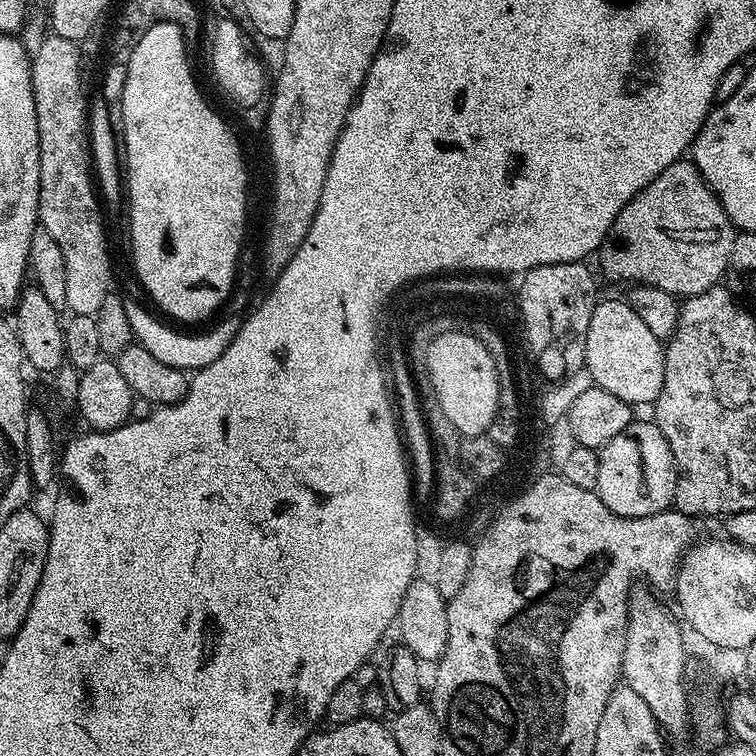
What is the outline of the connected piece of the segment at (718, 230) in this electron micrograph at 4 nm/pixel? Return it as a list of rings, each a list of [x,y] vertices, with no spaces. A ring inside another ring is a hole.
[[[681,158],[666,166],[666,170],[662,170],[662,174],[650,182],[650,186],[643,188],[620,211],[598,249],[600,268],[612,280],[632,280],[628,282],[636,286],[648,284],[651,288],[666,290],[674,297],[687,298],[717,287],[725,279],[735,237],[732,220],[718,197],[708,187],[691,159]]]

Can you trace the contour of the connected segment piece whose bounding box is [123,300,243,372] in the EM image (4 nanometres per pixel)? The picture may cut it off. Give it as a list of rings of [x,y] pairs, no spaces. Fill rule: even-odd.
[[[126,300],[123,304],[123,310],[126,318],[129,319],[133,339],[137,343],[149,350],[150,354],[158,359],[158,362],[187,372],[195,372],[199,368],[205,368],[220,357],[225,352],[226,346],[237,336],[237,332],[243,324],[240,314],[228,314],[207,334],[184,334],[160,322],[138,302]]]

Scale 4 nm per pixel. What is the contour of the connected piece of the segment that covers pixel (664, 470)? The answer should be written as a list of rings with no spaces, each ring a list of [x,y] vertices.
[[[633,422],[622,430],[622,434],[614,434],[610,442],[599,449],[598,486],[594,490],[603,502],[616,516],[653,516],[659,512],[667,512],[673,507],[676,499],[676,459],[670,450],[670,442],[662,434],[655,422],[639,424]]]

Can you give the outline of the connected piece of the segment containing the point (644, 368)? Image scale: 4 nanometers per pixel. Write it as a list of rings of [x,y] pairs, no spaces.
[[[601,299],[590,318],[590,330],[586,330],[584,368],[592,375],[591,383],[610,390],[614,398],[622,398],[622,402],[633,406],[651,405],[662,390],[664,349],[662,341],[623,299]]]

